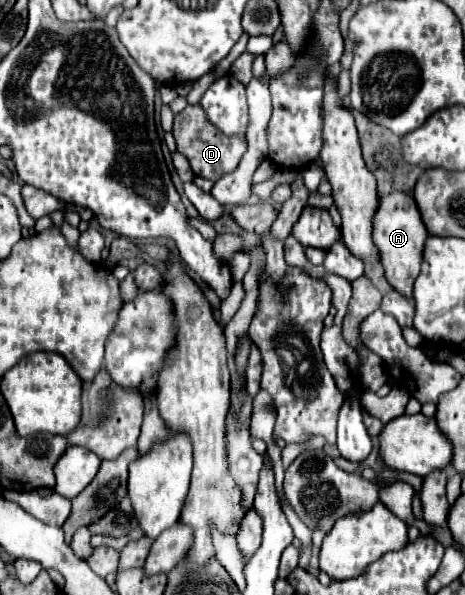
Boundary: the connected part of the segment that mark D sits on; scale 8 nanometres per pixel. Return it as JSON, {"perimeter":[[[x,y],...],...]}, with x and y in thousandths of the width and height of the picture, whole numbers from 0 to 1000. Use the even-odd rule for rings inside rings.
{"perimeter":[[[430,175],[422,178],[400,178],[391,188],[383,188],[374,195],[374,212],[370,212],[370,225],[374,225],[374,235],[378,235],[378,249],[383,255],[391,255],[417,292],[430,296],[430,299],[443,299],[443,303],[456,303],[465,306],[469,299],[477,299],[477,292],[503,286],[503,279],[512,279],[516,272],[516,262],[529,255],[529,229],[525,225],[482,225],[473,222],[439,192],[439,185],[430,182]]]}

